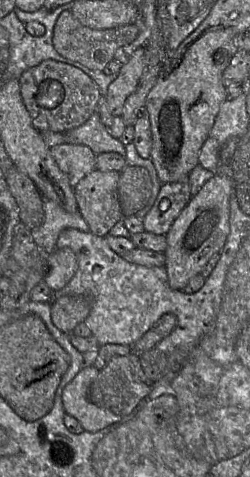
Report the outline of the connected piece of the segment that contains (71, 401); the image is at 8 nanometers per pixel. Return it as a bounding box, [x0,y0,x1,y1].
[62,365,122,432]

